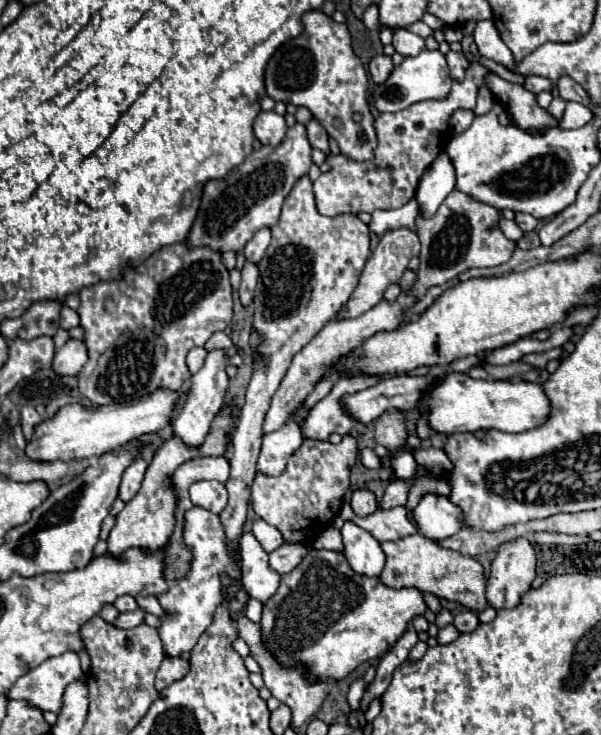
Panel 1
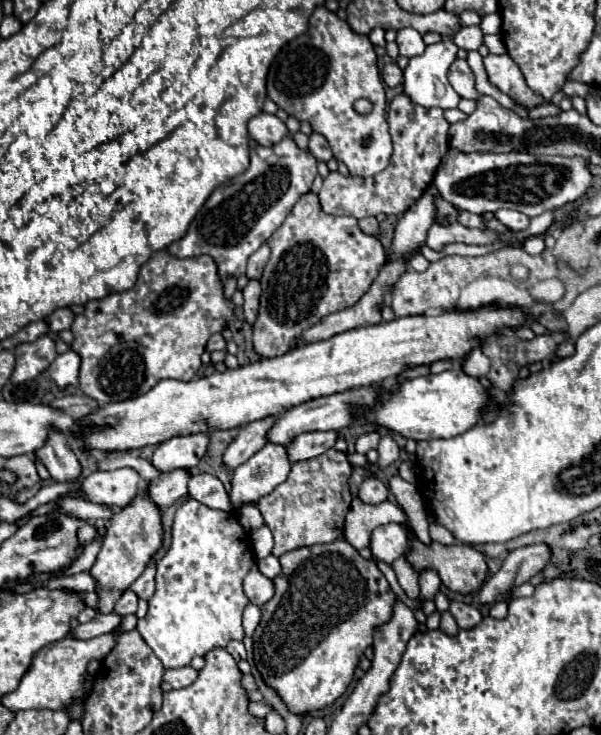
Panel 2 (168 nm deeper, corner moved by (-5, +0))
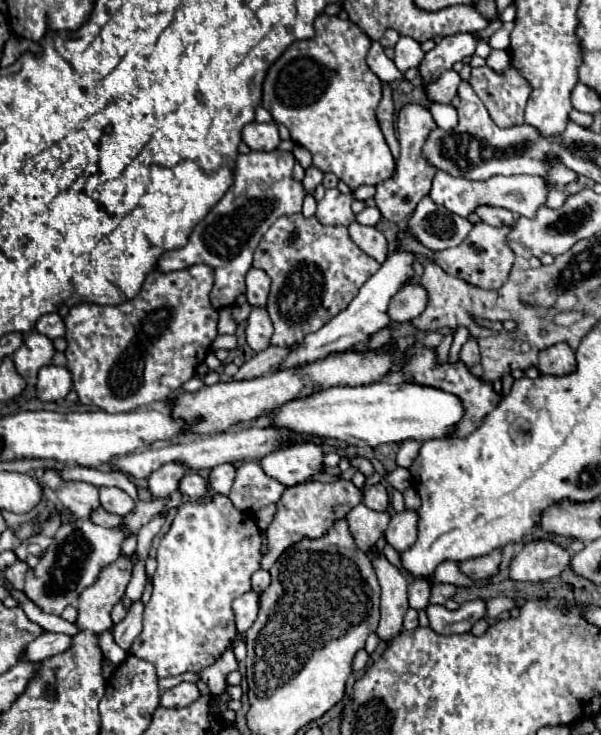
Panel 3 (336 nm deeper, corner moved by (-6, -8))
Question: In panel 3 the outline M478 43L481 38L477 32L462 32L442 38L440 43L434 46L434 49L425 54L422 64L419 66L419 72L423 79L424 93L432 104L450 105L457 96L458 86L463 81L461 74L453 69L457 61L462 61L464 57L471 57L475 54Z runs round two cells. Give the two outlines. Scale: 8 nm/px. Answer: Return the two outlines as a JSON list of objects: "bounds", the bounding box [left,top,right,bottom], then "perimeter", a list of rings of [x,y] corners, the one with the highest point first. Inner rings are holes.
[{"bounds":[419,32,481,85],"perimeter":[[[462,32],[442,38],[434,49],[425,54],[419,72],[423,79],[423,85],[436,80],[440,74],[452,69],[457,61],[464,57],[471,57],[475,54],[481,38],[477,32]]]},{"bounds":[423,68,463,105],"perimeter":[[[453,68],[448,69],[440,74],[436,80],[423,85],[424,93],[432,104],[450,105],[457,96],[461,81],[463,80],[459,72]]]}]

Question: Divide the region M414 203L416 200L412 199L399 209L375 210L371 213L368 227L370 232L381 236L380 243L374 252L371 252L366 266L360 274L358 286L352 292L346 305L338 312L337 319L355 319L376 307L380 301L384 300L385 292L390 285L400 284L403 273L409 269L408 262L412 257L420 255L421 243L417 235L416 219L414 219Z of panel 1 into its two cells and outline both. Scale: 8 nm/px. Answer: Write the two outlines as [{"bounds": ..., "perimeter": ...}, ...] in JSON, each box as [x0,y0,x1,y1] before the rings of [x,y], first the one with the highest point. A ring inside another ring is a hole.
[{"bounds":[368,199,417,236],"perimeter":[[[412,199],[399,209],[373,211],[368,224],[370,232],[383,236],[388,231],[401,227],[417,232],[416,219],[414,219],[414,203],[416,203],[416,200]]]},{"bounds":[337,227,421,319],"perimeter":[[[405,227],[383,234],[377,246],[374,252],[371,252],[366,266],[364,266],[364,270],[360,274],[358,286],[352,292],[352,296],[346,302],[346,305],[338,312],[337,319],[355,319],[376,307],[380,301],[384,300],[385,292],[390,285],[400,284],[403,273],[409,269],[408,262],[410,262],[412,257],[419,256],[421,252],[421,243],[417,232]]]}]

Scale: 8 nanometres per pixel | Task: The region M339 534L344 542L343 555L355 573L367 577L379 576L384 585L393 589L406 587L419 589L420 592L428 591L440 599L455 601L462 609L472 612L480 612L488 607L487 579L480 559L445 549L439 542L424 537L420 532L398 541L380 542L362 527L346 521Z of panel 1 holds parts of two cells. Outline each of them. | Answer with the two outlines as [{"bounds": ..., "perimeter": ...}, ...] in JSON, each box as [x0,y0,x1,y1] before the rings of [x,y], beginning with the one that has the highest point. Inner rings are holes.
[{"bounds":[339,521,386,577],"perimeter":[[[351,521],[344,523],[339,534],[344,542],[343,555],[352,570],[367,577],[379,576],[386,563],[381,542]]]},{"bounds":[379,532,488,612],"perimeter":[[[417,532],[398,539],[398,541],[381,542],[386,555],[384,569],[379,574],[380,580],[393,589],[415,588],[420,592],[434,593],[446,601],[455,601],[462,609],[480,612],[488,607],[486,600],[485,571],[480,559],[462,555],[459,551],[445,549],[439,542]]]}]

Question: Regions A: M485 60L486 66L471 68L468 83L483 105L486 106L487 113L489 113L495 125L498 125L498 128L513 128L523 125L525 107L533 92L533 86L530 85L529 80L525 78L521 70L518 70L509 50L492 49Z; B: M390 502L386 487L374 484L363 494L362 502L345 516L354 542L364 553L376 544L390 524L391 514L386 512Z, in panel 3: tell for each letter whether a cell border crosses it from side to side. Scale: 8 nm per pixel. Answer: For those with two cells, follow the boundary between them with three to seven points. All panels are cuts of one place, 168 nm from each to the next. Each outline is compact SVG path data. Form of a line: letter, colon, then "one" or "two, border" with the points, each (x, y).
A: two, border (511, 58), (509, 64), (501, 72), (486, 66)
B: two, border (361, 503), (375, 511), (385, 512)

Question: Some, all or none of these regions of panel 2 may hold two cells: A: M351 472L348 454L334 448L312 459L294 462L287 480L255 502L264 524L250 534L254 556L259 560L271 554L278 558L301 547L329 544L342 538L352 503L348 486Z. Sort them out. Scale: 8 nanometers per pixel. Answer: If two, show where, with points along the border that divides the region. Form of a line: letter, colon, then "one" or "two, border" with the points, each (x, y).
A: two, border (263, 524), (270, 530), (273, 537), (272, 553)

